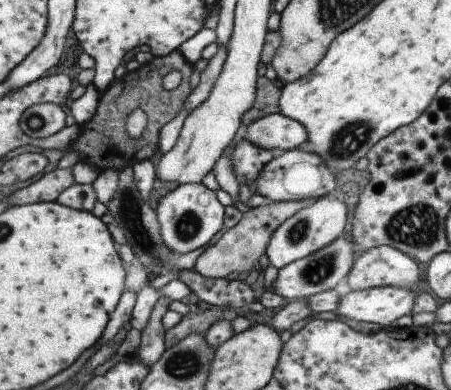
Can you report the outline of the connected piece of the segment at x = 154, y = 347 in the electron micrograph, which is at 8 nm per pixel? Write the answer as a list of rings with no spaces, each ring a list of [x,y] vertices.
[[[160,297],[154,303],[146,327],[141,331],[137,359],[148,368],[152,367],[152,364],[156,363],[158,357],[164,353],[165,329],[162,327],[161,319],[163,313],[168,310],[168,303],[172,303],[172,299],[168,299],[168,297]]]

